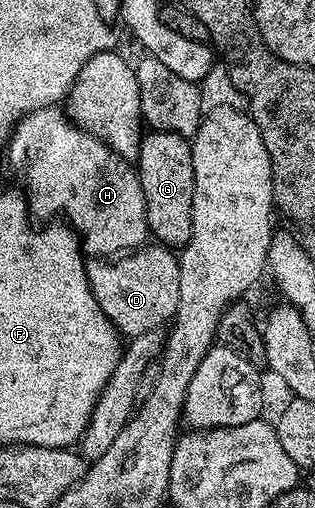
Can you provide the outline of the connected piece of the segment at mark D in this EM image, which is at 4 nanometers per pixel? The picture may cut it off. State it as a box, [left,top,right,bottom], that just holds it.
[86,242,181,337]

